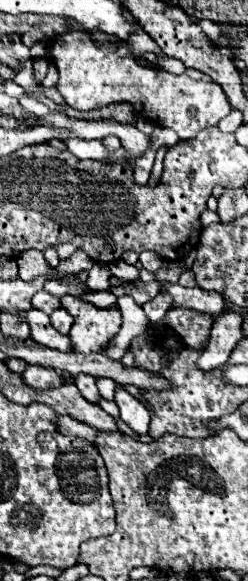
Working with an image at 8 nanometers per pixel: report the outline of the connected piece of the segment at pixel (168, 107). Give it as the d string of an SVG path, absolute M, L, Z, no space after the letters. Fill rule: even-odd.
M68 31L54 37L50 43L50 59L60 73L58 93L78 111L124 101L134 107L136 115L146 115L146 119L176 131L184 141L194 139L206 127L218 125L230 113L228 97L218 83L194 81L186 73L174 75L152 65L142 65L132 55L120 57L110 49L98 47L88 31Z

